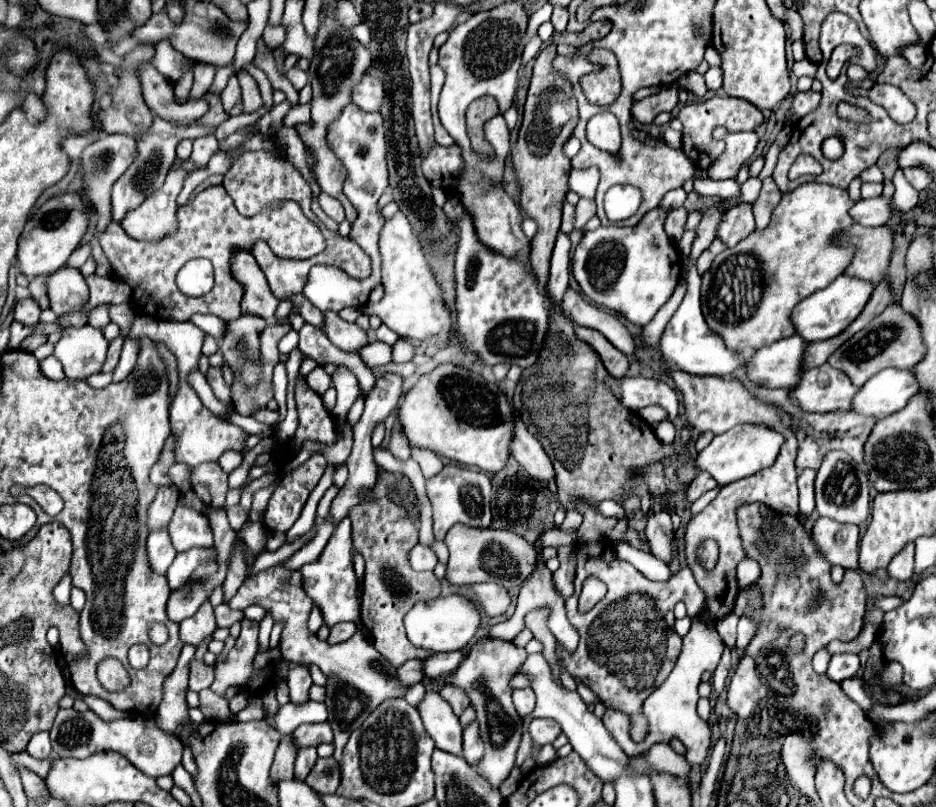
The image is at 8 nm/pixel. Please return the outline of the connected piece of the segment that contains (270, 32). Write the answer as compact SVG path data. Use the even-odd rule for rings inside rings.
M267 23L262 38L270 48L277 48L286 39L286 30L284 30L284 26L273 27Z

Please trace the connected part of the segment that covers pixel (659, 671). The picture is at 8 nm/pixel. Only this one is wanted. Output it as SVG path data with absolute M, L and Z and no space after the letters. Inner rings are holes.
M604 540L578 546L574 584L574 594L566 600L566 616L580 632L580 644L572 654L564 652L564 646L560 646L564 670L586 684L610 708L628 712L632 716L632 732L636 732L632 734L632 740L644 740L646 722L640 708L644 700L668 678L682 648L682 638L674 632L674 604L682 598L704 600L706 596L696 584L688 566L684 566L668 582L652 582L632 564L616 558L614 548ZM588 576L602 578L602 582L608 586L608 594L592 608L592 612L580 614L576 610L576 602L580 584Z

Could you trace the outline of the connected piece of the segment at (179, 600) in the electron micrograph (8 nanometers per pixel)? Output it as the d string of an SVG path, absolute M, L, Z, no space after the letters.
M222 560L220 566L218 566L218 572L214 576L210 576L208 582L194 584L192 588L186 584L184 588L172 592L170 598L168 598L168 606L166 606L168 618L172 622L182 622L186 618L190 618L192 614L196 614L196 610L212 594L212 590L224 582L224 576L226 576L226 570L228 570L226 566L228 564Z

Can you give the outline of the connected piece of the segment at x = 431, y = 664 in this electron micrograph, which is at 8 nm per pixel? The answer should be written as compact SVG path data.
M466 650L436 654L436 656L432 656L432 658L428 658L428 660L422 662L424 678L436 678L436 676L440 676L444 672L456 670L464 658L466 658Z

